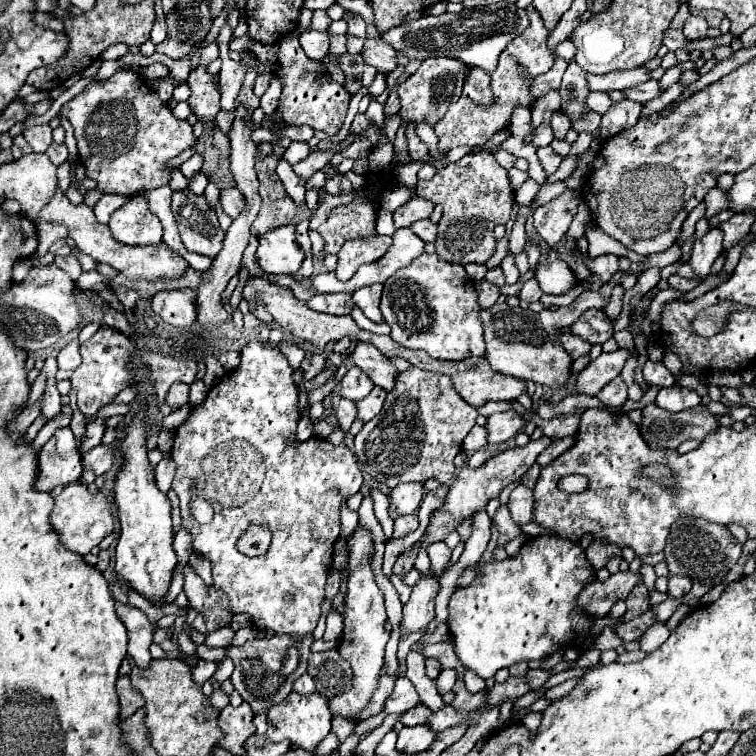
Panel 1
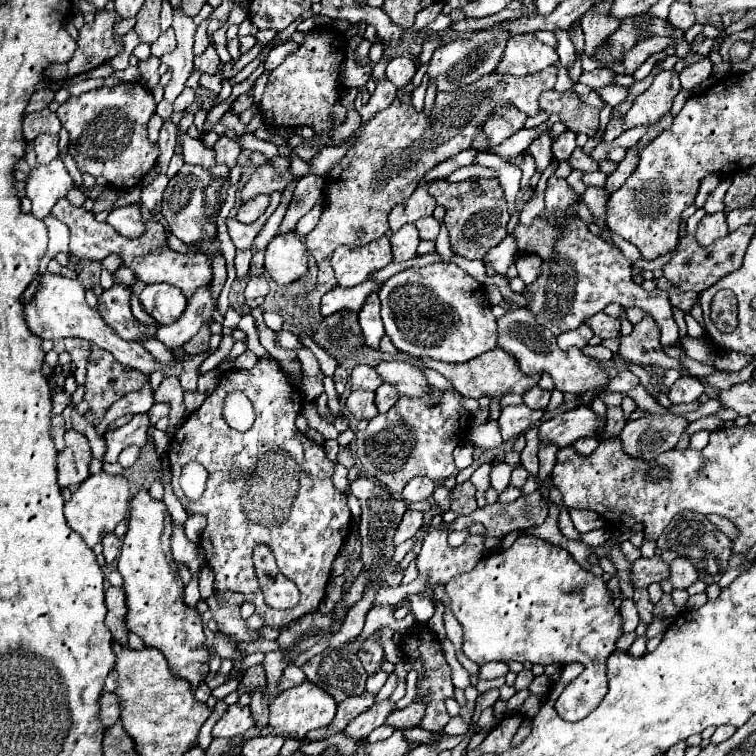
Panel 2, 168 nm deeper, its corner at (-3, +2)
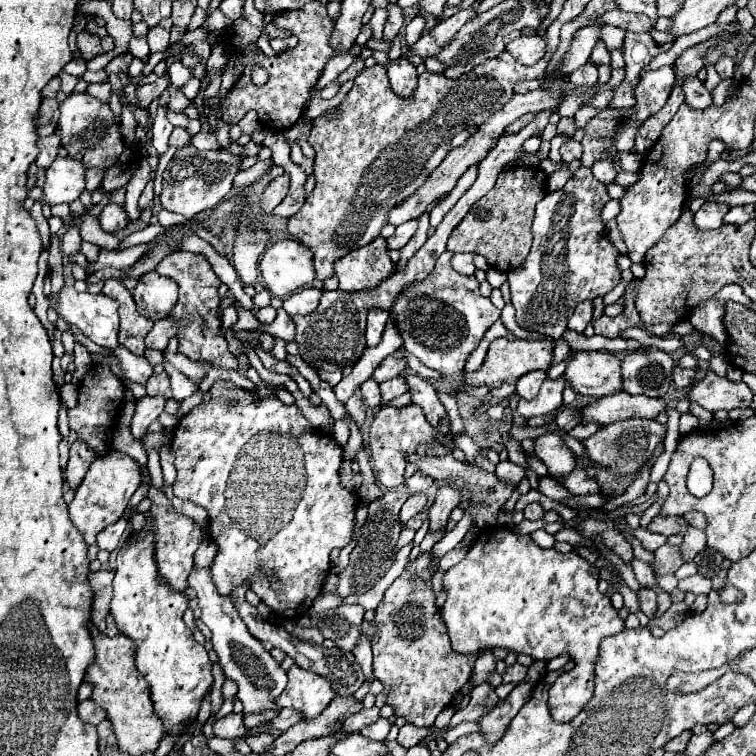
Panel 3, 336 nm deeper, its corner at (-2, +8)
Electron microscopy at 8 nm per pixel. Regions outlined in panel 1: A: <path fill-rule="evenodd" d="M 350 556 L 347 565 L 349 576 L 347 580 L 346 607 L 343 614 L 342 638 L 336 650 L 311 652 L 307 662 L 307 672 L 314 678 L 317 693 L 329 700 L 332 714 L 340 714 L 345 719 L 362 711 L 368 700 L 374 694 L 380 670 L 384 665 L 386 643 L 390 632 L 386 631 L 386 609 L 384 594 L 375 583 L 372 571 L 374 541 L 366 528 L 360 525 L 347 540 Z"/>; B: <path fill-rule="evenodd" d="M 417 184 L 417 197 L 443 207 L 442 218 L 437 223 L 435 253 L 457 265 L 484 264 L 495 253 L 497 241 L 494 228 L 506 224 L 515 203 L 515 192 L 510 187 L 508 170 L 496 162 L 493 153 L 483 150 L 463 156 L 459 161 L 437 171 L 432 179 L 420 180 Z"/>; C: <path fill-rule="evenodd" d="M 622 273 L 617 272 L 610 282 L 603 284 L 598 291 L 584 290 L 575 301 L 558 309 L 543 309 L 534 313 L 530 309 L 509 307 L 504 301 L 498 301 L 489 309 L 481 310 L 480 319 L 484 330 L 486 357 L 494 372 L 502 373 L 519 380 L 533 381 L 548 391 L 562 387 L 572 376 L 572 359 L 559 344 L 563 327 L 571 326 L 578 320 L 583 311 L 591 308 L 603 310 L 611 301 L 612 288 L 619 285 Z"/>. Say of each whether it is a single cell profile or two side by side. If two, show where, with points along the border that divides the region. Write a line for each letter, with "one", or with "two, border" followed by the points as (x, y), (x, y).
A: two, border (337, 649), (352, 669), (352, 680), (349, 689), (345, 693), (337, 694), (328, 699)
B: one
C: one

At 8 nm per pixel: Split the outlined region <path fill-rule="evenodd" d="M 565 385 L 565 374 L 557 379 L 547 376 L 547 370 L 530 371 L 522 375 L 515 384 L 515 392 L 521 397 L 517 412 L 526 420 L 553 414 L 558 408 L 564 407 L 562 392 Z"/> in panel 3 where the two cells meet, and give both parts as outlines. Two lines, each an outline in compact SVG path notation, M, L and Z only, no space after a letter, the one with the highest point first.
M536 370L522 375L516 382L516 393L522 399L530 400L538 395L540 387L547 379L547 370Z
M565 374L557 379L547 376L536 397L530 400L519 399L517 412L526 420L537 417L538 415L553 414L558 408L564 407L562 404L562 392L565 385Z

